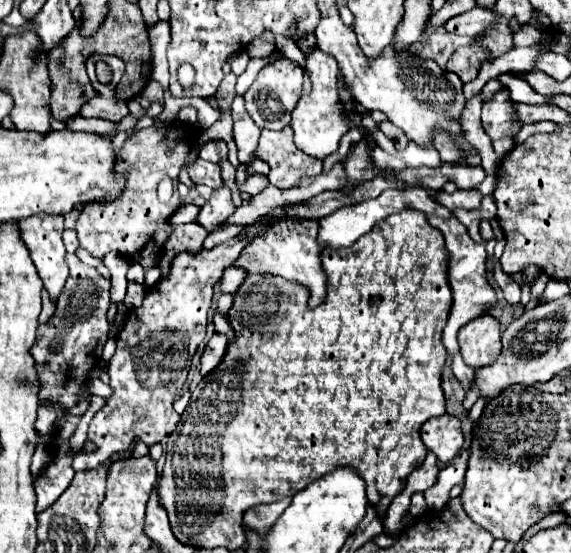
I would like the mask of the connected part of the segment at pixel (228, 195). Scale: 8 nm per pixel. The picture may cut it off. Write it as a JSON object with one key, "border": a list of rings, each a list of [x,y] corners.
{"border":[[[228,186],[214,190],[212,198],[200,208],[200,216],[198,216],[198,224],[204,226],[208,232],[212,232],[216,226],[224,224],[228,216],[232,216],[236,210],[236,206],[232,204],[232,192]]]}

